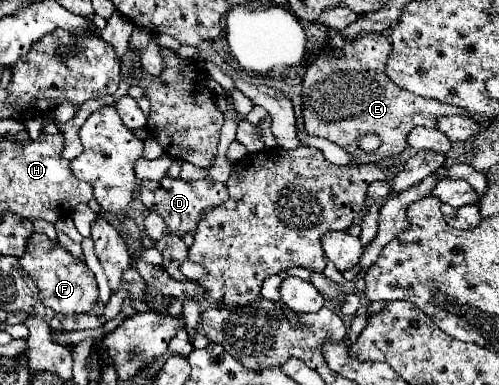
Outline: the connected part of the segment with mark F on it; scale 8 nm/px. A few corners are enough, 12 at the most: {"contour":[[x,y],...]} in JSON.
{"contour":[[29,237],[19,265],[43,305],[89,313],[97,281],[57,241]]}

